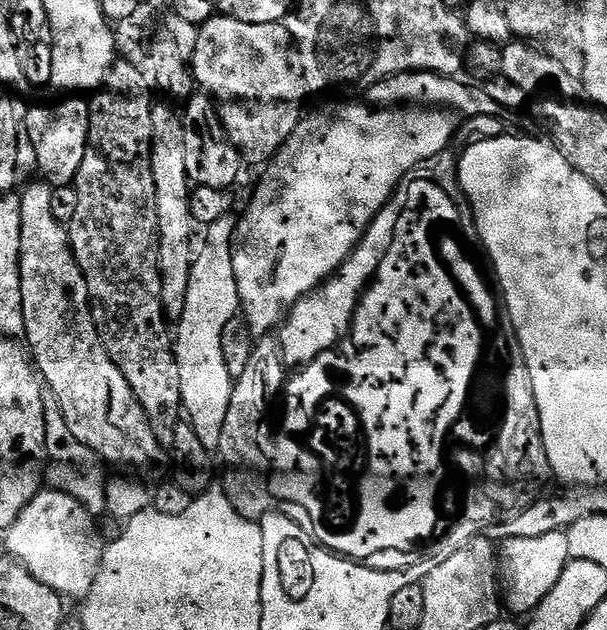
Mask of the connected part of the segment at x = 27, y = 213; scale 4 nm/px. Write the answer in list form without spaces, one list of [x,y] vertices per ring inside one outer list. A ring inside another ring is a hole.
[[[47,182],[39,183],[40,184],[30,185],[24,193],[19,193],[18,196],[20,201],[20,217],[22,218],[22,238],[20,239],[20,289],[22,290],[22,310],[24,311],[23,339],[26,341],[27,351],[34,361],[34,367],[37,373],[42,377],[47,391],[55,396],[57,402],[62,406],[62,414],[66,418],[66,426],[70,426],[70,434],[74,434],[74,438],[78,438],[78,442],[82,442],[90,451],[96,453],[105,465],[111,466],[111,464],[113,464],[116,468],[129,468],[132,472],[128,472],[132,474],[138,474],[134,472],[152,472],[163,460],[165,463],[166,449],[158,442],[158,438],[154,434],[154,430],[150,426],[150,422],[146,418],[146,414],[134,394],[134,390],[130,390],[126,378],[122,378],[118,366],[114,366],[114,362],[109,358],[107,350],[104,349],[103,342],[100,341],[100,335],[98,334],[96,323],[92,317],[92,305],[88,303],[86,278],[82,274],[82,270],[78,266],[78,262],[72,253],[72,247],[68,241],[67,227],[60,224],[58,220],[54,218],[53,211],[50,210],[50,196],[53,187]]]

